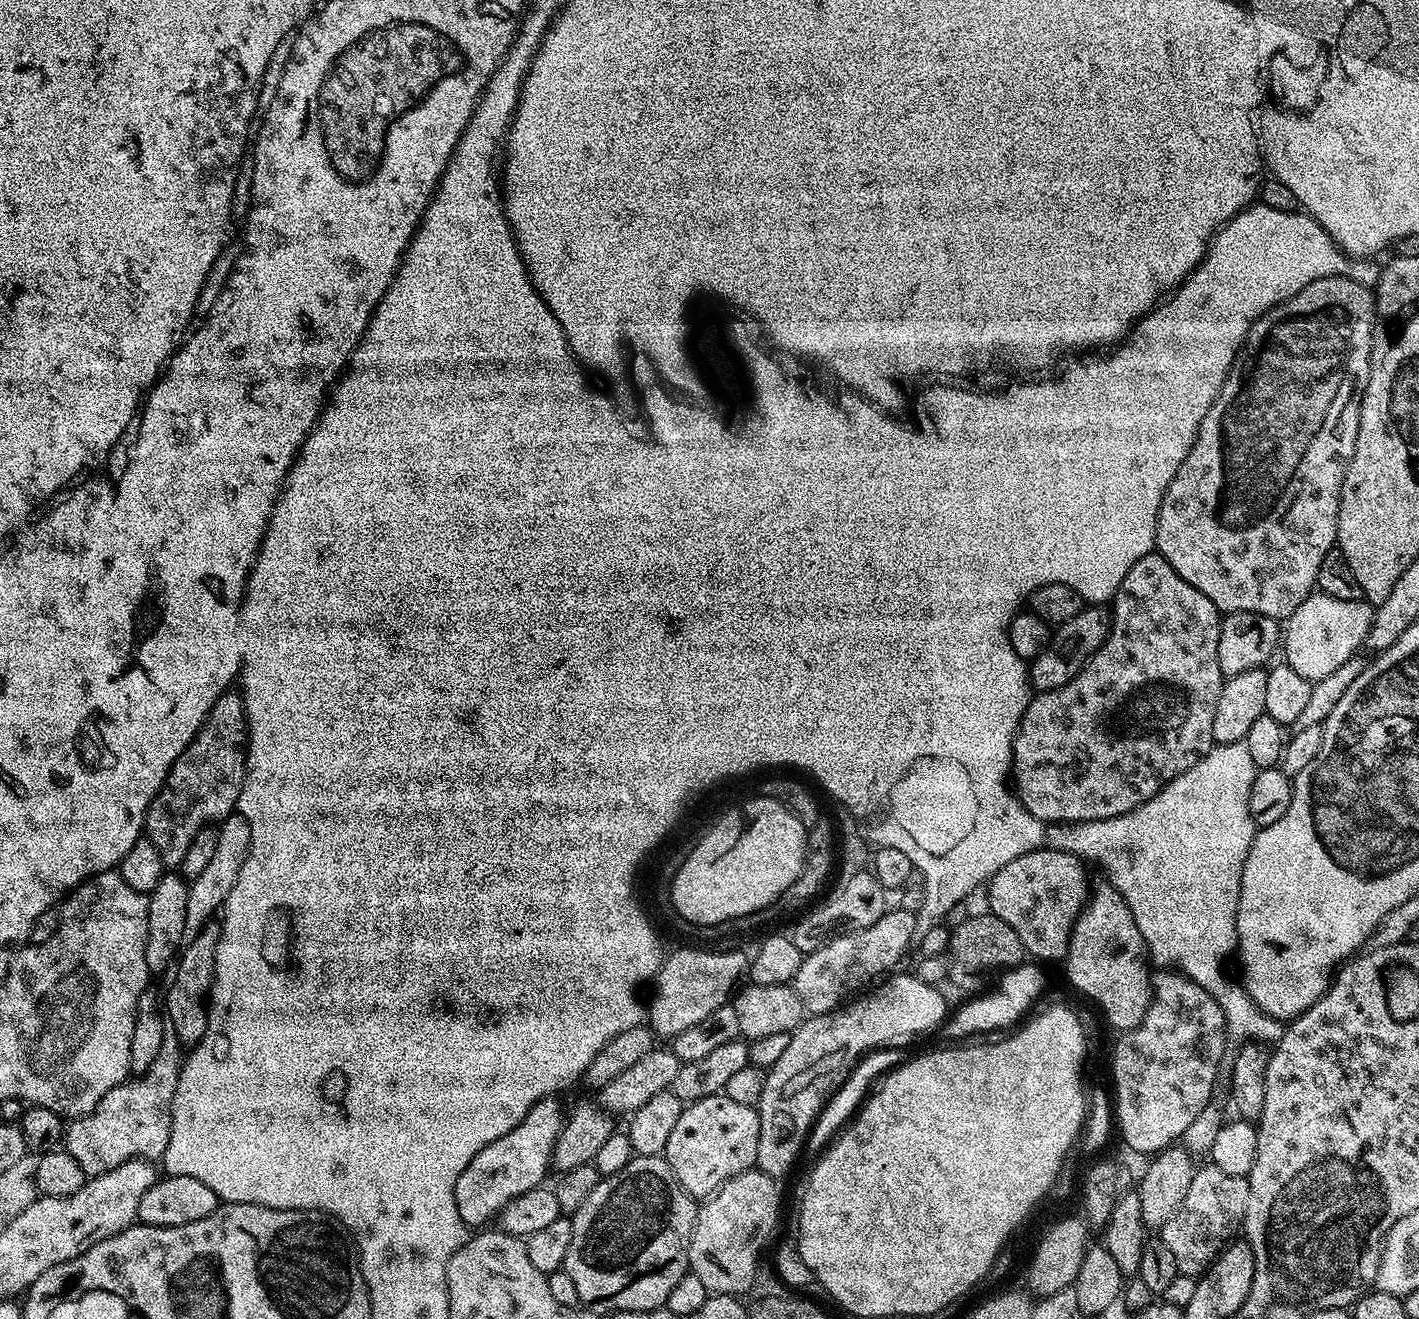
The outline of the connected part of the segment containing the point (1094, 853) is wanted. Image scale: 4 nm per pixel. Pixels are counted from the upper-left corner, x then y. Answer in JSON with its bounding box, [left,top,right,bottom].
[1080,740,1282,1034]

